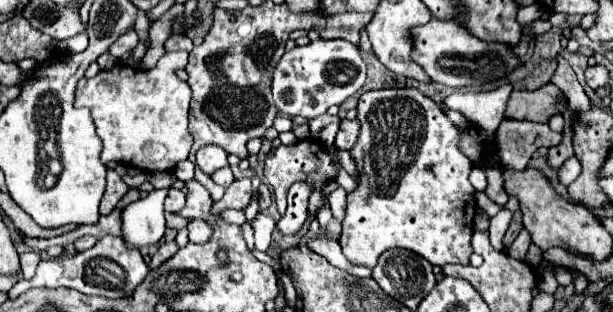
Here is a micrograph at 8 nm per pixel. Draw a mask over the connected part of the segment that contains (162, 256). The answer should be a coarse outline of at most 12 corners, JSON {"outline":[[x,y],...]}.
{"outline":[[176,241],[162,243],[152,261],[164,263],[178,251]]}

